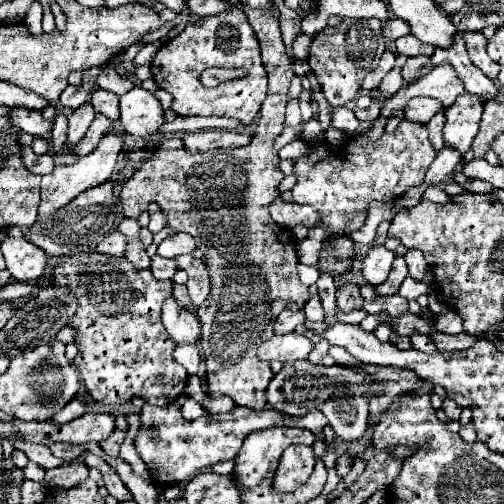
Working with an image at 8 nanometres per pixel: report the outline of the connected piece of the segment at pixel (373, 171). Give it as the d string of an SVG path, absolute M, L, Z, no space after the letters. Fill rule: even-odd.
M399 122L395 132L385 134L381 140L369 144L361 138L349 138L343 146L329 146L322 142L310 145L307 156L295 160L297 184L293 186L293 202L309 204L319 214L323 224L317 230L311 230L305 240L299 242L297 254L299 262L315 266L319 260L319 250L325 234L349 234L365 222L367 206L373 200L389 202L399 198L407 188L419 186L425 180L425 172L437 152L433 150L427 130L423 124Z

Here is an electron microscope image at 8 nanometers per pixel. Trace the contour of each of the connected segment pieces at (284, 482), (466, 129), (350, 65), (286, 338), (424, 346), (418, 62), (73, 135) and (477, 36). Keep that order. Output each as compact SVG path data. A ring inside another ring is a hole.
M289 446L279 458L279 466L273 474L275 492L293 492L307 482L315 466L313 446Z
M467 94L465 98L457 98L453 106L445 108L445 128L443 128L445 146L465 156L471 148L473 138L477 136L481 112L483 100L471 94Z
M347 18L335 28L325 26L313 38L313 44L309 48L309 66L317 76L317 82L321 84L327 102L331 106L349 104L357 96L357 90L361 88L365 74L379 66L385 48L387 40L383 36L383 22L377 22L377 18L369 18L365 22Z
M289 332L283 336L273 336L269 342L263 342L257 350L257 356L261 360L283 360L293 362L307 358L307 354L315 348L315 344L297 332Z
M413 334L413 336L411 336L411 342L413 342L413 348L415 348L415 350L421 350L421 352L425 352L425 354L435 352L435 344L431 342L431 338L429 338L429 336Z
M409 58L409 60L403 64L403 78L415 80L419 68L425 66L425 64L429 64L429 58Z
M83 104L79 106L71 116L69 116L69 132L67 132L67 142L65 142L65 150L69 150L71 146L75 146L77 142L83 140L87 128L91 126L95 116L95 110L91 104Z
M465 30L461 32L465 44L467 44L467 52L469 52L469 58L475 66L479 66L489 78L497 78L499 74L499 66L497 62L493 62L489 56L487 56L487 38L483 36L483 32L471 32L471 30Z

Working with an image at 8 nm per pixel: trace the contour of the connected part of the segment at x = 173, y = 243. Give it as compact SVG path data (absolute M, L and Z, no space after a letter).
M177 232L175 236L165 238L165 240L157 246L157 254L159 254L159 256L165 256L165 258L175 258L175 256L193 252L193 248L195 248L193 236L191 236L191 234Z

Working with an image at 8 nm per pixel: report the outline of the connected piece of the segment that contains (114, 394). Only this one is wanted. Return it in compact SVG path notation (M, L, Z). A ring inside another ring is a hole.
M93 250L67 258L53 270L51 278L57 278L55 284L69 286L79 298L81 308L69 320L69 326L77 330L75 344L79 346L79 356L73 362L93 400L123 404L133 396L183 394L187 372L173 358L175 344L169 342L161 322L161 308L171 294L173 280L159 282L151 270L137 270L125 258L105 258Z

